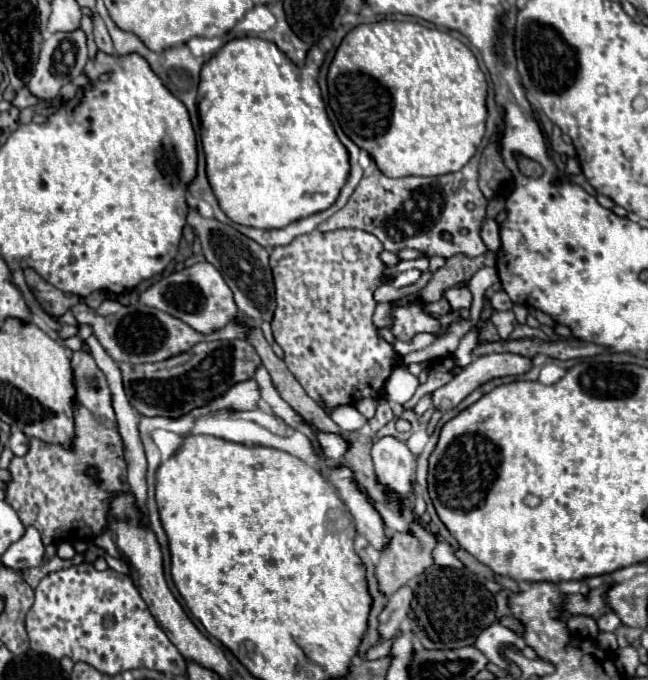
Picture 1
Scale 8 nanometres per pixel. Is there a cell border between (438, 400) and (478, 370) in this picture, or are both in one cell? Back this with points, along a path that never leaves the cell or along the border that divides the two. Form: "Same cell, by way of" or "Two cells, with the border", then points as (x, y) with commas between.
Same cell, by way of (438, 399)

